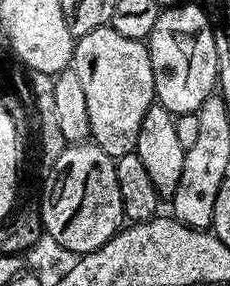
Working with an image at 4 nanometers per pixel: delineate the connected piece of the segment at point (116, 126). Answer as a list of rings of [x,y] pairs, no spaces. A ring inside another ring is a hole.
[[[101,26],[74,43],[72,68],[84,87],[88,103],[90,138],[108,156],[117,159],[134,153],[144,112],[155,105],[152,60],[145,41],[120,36],[111,26]]]

